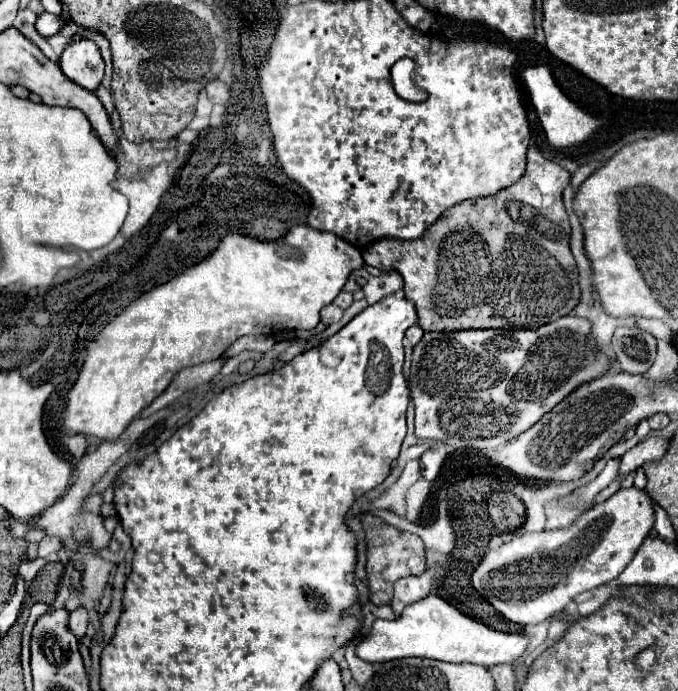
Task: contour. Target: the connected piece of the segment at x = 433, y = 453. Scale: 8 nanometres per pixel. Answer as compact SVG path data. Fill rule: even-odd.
M443 444L425 450L423 456L419 458L419 462L421 462L421 476L425 480L429 480L429 482L435 480L437 474L439 474L439 470L441 470L441 466L443 466L445 458L447 458L447 450L445 450Z

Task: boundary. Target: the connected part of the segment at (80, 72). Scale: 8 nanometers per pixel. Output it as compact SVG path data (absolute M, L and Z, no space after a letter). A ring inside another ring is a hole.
M93 40L69 44L61 54L59 66L69 80L89 92L95 92L103 80L103 58Z

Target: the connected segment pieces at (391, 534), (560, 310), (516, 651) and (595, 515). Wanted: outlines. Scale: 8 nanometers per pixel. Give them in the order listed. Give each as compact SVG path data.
M363 514L361 524L367 540L367 586L373 604L383 606L393 598L393 584L405 576L419 576L425 570L425 546L417 534L401 532L395 526L385 524L373 514Z
M529 146L529 150L527 150L527 170L525 170L525 174L521 176L519 182L515 182L513 186L509 186L509 188L505 188L505 190L501 190L493 196L485 196L485 198L477 198L477 200L463 200L463 204L455 204L453 208L443 212L439 216L439 220L433 222L423 232L423 236L419 236L415 240L399 240L399 238L377 240L375 244L371 244L363 250L363 260L365 260L365 264L375 266L383 272L397 270L403 276L405 296L415 304L417 324L425 332L459 332L459 330L483 330L483 328L539 328L545 322L567 316L579 304L577 268L575 268L575 260L573 260L571 250L569 250L571 230L569 230L569 220L567 220L567 212L565 212L565 206L563 206L563 190L567 188L569 182L571 182L571 174L563 166L547 160L537 146Z
M429 594L427 598L407 606L397 620L375 620L369 636L357 644L355 654L367 662L389 662L395 658L419 656L443 662L471 662L485 668L497 664L513 664L527 650L529 636L517 632L493 630L447 604L443 598Z
M621 488L607 502L597 504L583 512L571 526L561 530L543 530L537 534L523 534L497 550L489 550L485 558L473 572L471 584L473 588L495 606L511 622L543 622L565 610L565 606L581 592L593 590L615 580L631 562L635 552L639 550L645 536L649 536L655 520L655 512L651 512L651 498L647 498L645 490L639 488Z

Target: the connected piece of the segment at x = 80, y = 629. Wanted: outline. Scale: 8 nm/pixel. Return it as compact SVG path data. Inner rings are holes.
M77 608L77 610L71 612L69 628L71 628L71 632L77 636L77 640L83 642L85 632L87 632L87 612L85 612L85 608Z

